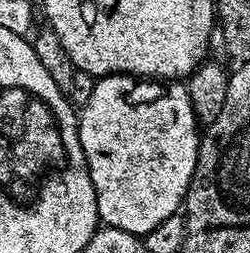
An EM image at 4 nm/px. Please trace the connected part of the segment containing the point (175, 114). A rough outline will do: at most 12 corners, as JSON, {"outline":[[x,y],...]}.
{"outline":[[98,78],[77,132],[104,226],[182,210],[202,137],[184,82]]}

